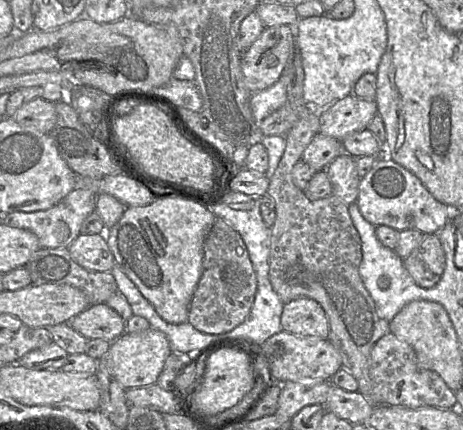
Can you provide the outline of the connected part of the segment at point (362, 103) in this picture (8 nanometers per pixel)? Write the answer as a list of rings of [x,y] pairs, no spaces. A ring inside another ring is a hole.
[[[350,94],[321,109],[319,132],[342,141],[348,135],[367,128],[377,113],[376,101]]]

